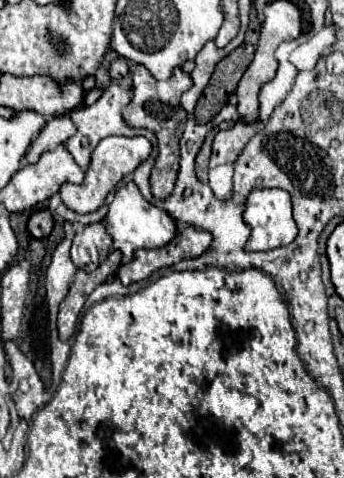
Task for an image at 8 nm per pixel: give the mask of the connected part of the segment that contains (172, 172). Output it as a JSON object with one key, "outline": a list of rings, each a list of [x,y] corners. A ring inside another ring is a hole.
{"outline":[[[136,66],[132,72],[134,78],[134,86],[132,86],[132,102],[122,110],[124,120],[130,126],[140,126],[140,128],[148,128],[156,134],[158,138],[158,158],[150,176],[150,186],[152,186],[152,194],[156,200],[166,200],[170,198],[176,178],[178,178],[178,170],[180,170],[180,138],[186,126],[186,112],[180,106],[180,96],[182,92],[186,92],[192,86],[192,78],[190,74],[186,74],[182,68],[176,68],[172,78],[168,80],[156,80],[150,76],[150,72],[144,66]]]}

